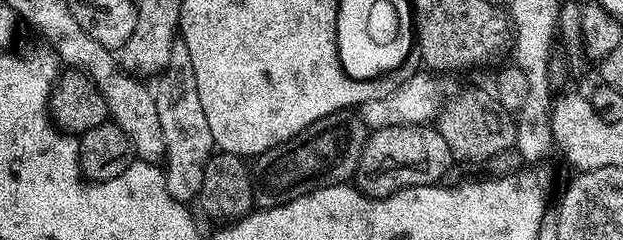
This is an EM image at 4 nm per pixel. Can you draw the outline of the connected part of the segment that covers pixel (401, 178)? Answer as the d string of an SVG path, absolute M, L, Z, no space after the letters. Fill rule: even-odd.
M402 124L377 128L368 135L363 146L353 184L364 196L392 196L403 188L439 184L446 177L443 175L450 164L453 164L453 157L449 146L445 146L445 138L441 138L438 127Z

